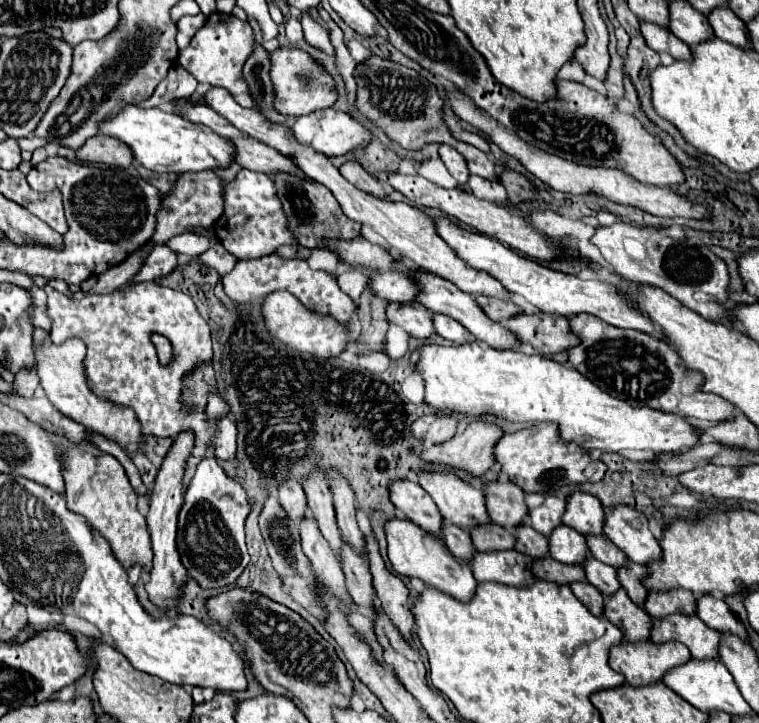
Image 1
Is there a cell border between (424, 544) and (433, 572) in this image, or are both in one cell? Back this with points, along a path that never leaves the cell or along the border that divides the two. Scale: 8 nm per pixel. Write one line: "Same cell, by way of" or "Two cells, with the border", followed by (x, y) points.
Same cell, by way of (430, 557)

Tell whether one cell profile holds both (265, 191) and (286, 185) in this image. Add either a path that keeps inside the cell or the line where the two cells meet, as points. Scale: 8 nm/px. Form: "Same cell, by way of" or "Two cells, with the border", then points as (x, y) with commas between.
Two cells, with the border (270, 175), (271, 180), (274, 182), (279, 202), (282, 204), (283, 212), (286, 214), (288, 229), (294, 234), (297, 243)

